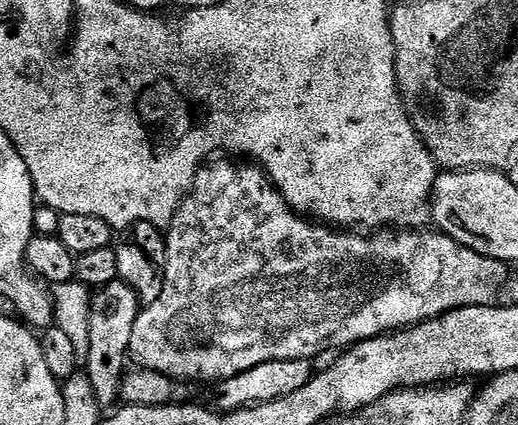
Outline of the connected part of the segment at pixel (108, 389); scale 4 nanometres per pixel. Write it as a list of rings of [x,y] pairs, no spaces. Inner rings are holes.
[[[118,280],[91,295],[89,356],[85,359],[85,373],[101,408],[114,407],[120,401],[123,380],[129,370],[129,336],[133,336],[133,324],[137,324],[140,309],[138,296],[127,284]]]

